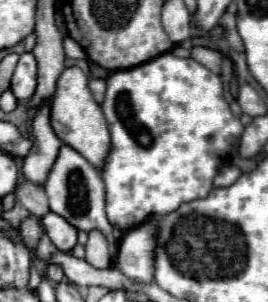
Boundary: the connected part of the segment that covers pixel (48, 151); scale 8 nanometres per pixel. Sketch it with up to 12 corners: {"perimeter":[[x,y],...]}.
{"perimeter":[[49,105],[33,119],[33,149],[23,179],[45,187],[63,145],[51,129]]}

